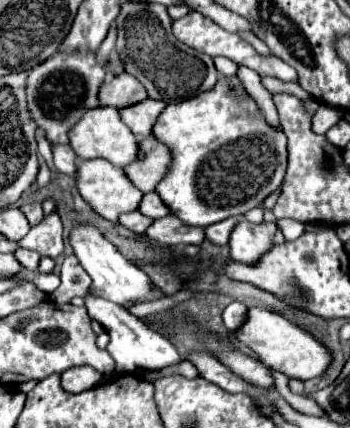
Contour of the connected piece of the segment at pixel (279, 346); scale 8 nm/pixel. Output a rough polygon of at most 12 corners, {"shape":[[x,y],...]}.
{"shape":[[250,308],[234,334],[268,368],[324,374],[334,352],[282,314]]}

